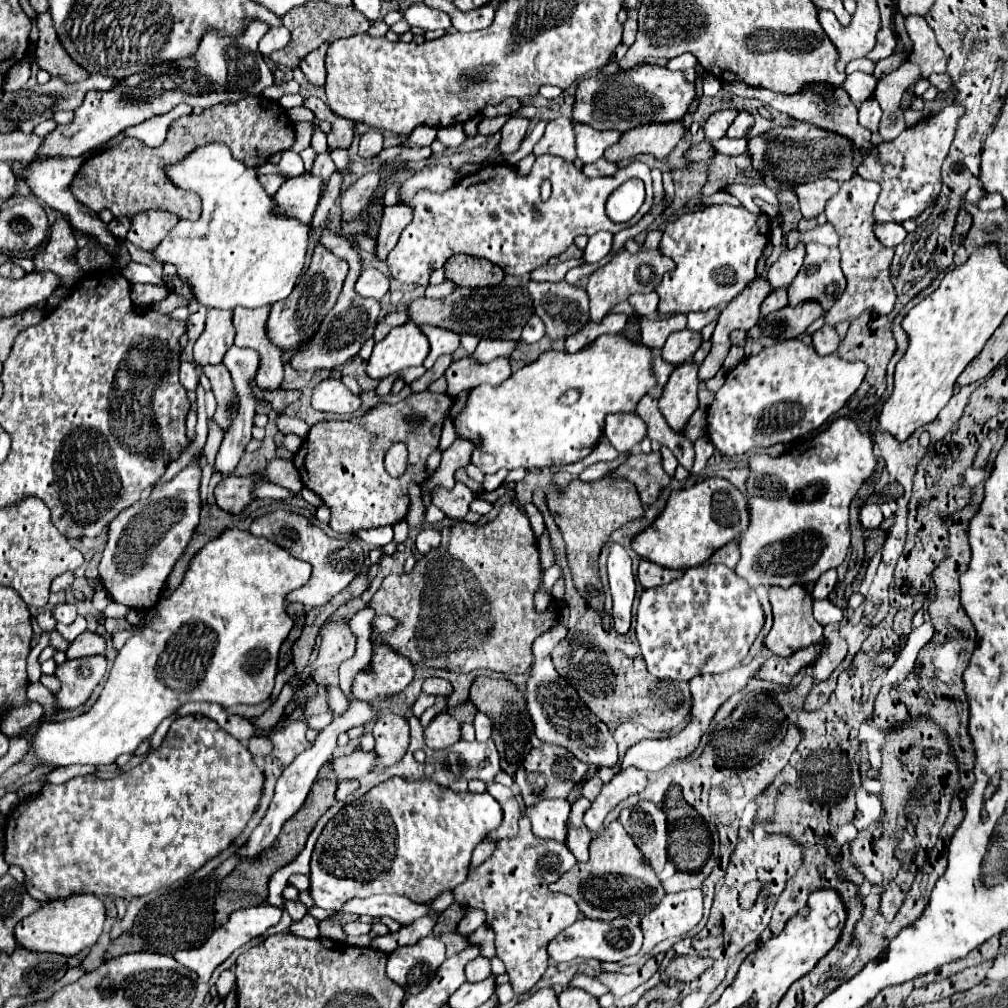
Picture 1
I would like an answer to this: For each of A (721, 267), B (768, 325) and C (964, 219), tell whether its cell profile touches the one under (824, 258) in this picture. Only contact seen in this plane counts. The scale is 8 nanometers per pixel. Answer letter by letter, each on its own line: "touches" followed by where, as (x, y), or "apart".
A: apart
B: touches (809, 300)
C: apart

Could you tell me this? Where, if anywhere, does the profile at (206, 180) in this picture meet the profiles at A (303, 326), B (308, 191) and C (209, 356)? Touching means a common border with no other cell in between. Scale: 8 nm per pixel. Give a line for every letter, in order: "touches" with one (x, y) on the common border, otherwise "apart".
A: touches (291, 291)
B: touches (294, 217)
C: touches (220, 309)

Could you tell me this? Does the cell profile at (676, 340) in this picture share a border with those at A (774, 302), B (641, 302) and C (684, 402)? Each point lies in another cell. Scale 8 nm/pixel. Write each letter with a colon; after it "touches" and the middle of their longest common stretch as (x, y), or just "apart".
A: apart
B: apart
C: touches (683, 363)

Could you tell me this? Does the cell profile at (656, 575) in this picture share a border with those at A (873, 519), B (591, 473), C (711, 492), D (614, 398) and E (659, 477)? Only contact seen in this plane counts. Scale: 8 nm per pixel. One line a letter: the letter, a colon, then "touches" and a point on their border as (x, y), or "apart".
A: apart
B: apart
C: touches (662, 564)
D: apart
E: apart

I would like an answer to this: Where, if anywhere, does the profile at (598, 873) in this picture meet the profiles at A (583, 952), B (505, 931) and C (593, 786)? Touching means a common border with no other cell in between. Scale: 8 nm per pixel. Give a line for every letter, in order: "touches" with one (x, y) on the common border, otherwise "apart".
A: touches (603, 919)
B: touches (563, 893)
C: apart

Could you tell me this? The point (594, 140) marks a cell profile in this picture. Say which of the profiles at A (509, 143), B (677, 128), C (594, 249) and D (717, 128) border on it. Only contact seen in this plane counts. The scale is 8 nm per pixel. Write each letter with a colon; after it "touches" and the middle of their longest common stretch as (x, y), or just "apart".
A: apart
B: touches (611, 145)
C: apart
D: apart

